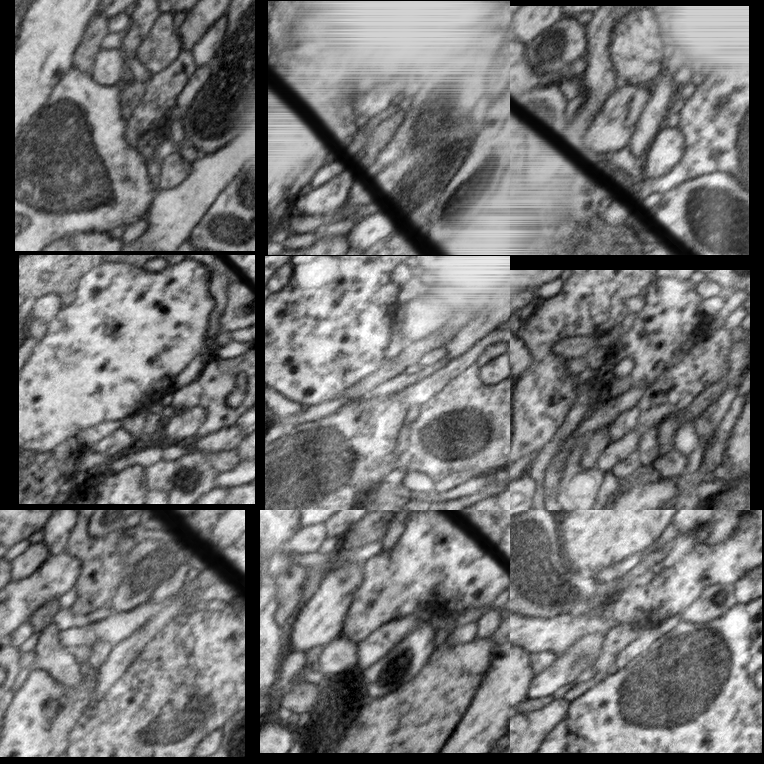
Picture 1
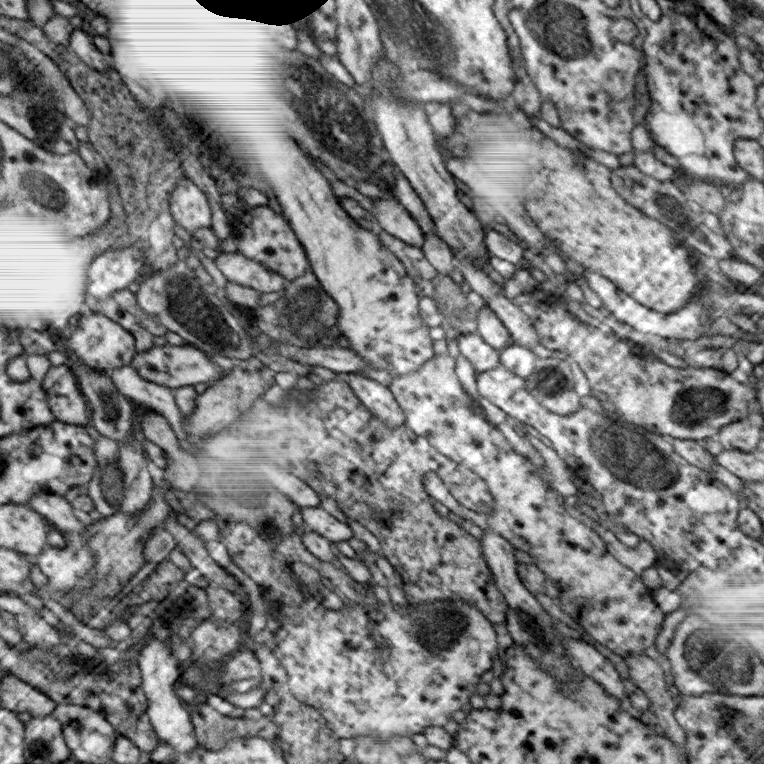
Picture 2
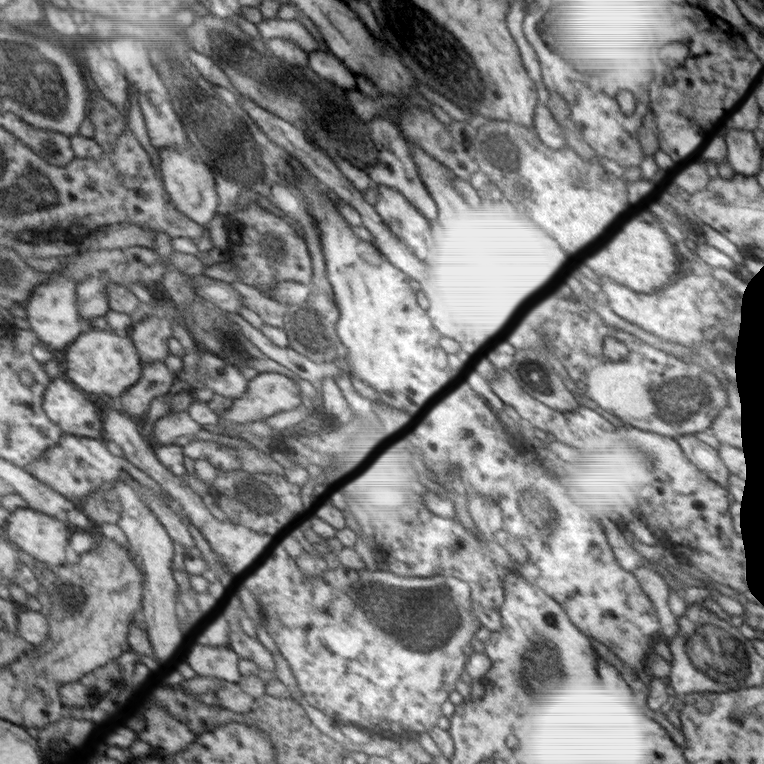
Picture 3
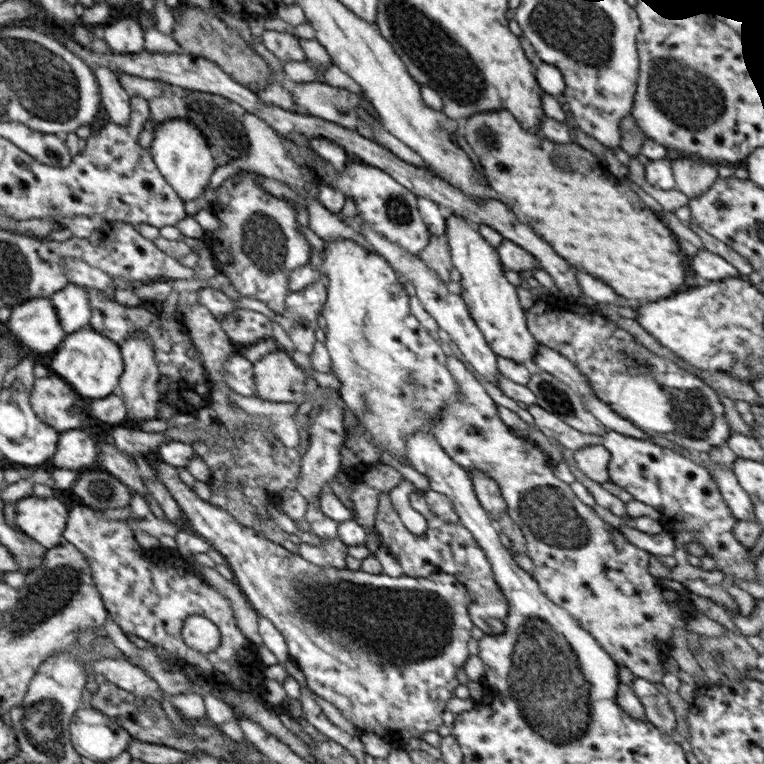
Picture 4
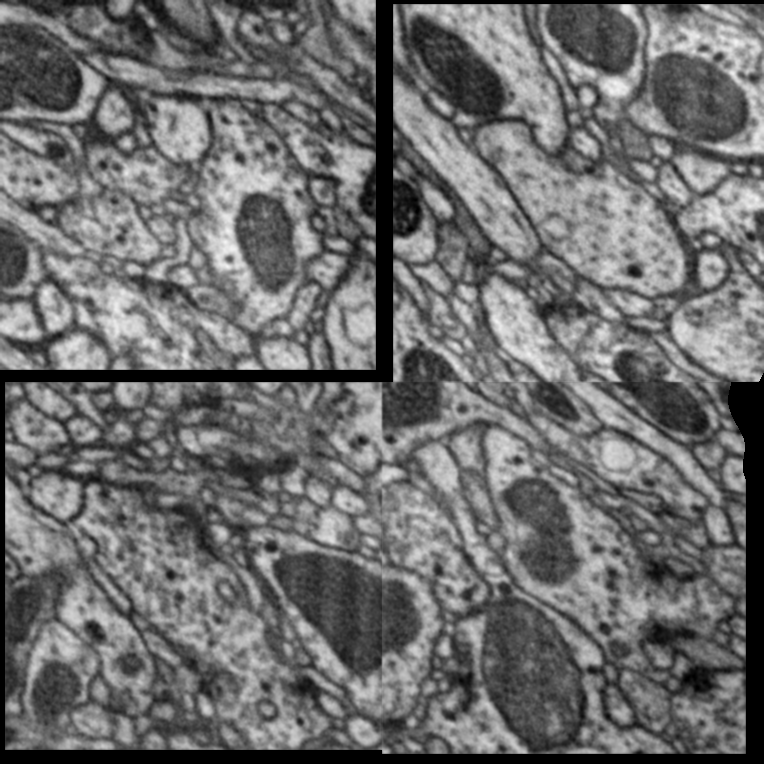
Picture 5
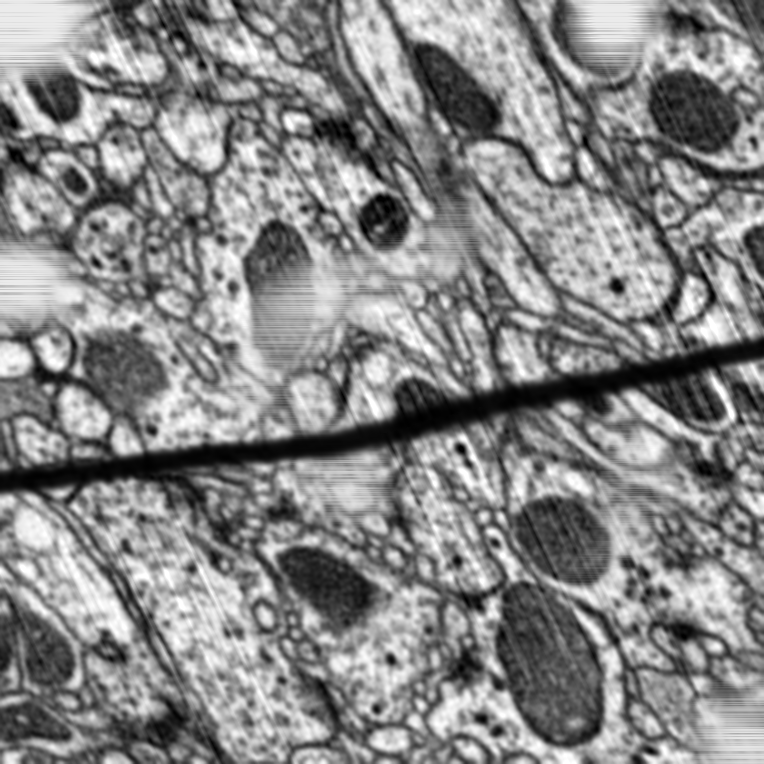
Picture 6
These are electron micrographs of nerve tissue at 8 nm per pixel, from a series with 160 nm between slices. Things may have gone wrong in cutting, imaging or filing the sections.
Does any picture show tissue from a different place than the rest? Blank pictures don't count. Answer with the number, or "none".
none

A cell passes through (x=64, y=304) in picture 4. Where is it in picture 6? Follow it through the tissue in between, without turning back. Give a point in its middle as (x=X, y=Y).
(x=55, y=349)

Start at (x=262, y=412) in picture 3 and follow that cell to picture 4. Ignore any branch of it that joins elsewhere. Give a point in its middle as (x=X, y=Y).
(x=278, y=378)

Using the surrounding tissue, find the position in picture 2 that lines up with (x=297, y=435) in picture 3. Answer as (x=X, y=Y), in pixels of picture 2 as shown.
(x=285, y=423)

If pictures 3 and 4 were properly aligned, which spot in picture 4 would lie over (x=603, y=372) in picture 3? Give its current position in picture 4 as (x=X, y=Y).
(x=615, y=384)

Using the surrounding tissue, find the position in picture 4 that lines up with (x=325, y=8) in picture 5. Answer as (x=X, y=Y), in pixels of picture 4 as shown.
(x=331, y=20)

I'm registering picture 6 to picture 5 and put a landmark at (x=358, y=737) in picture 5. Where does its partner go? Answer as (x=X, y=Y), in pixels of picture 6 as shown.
(x=351, y=738)

